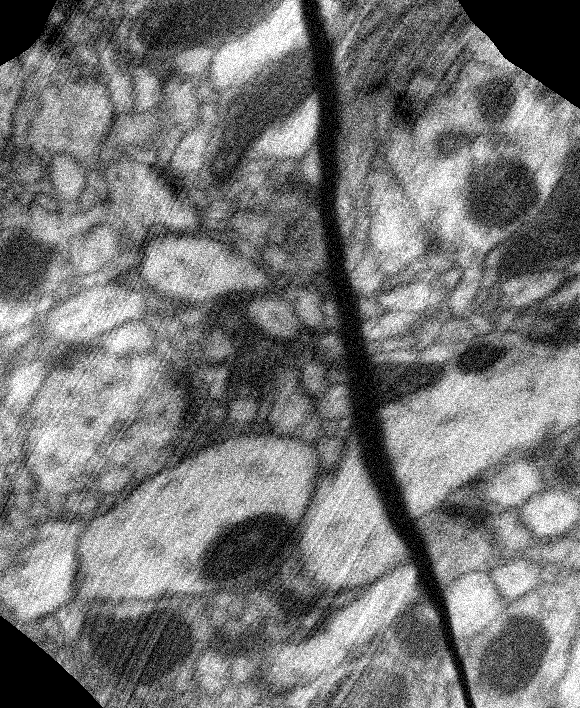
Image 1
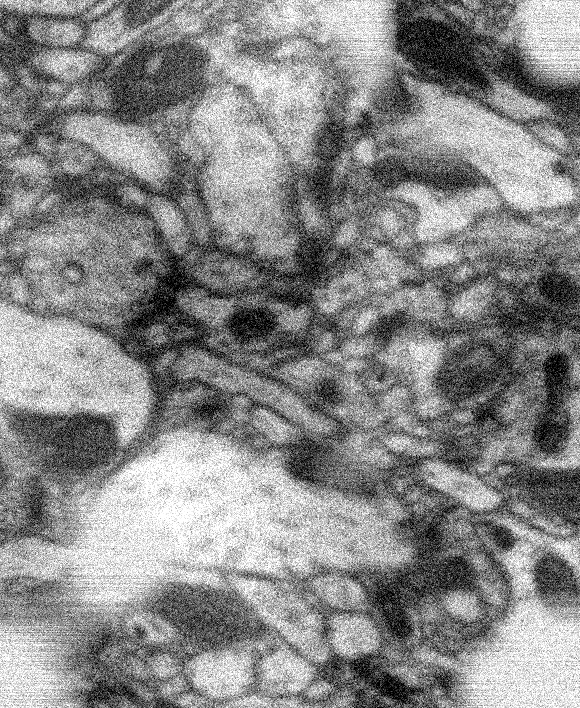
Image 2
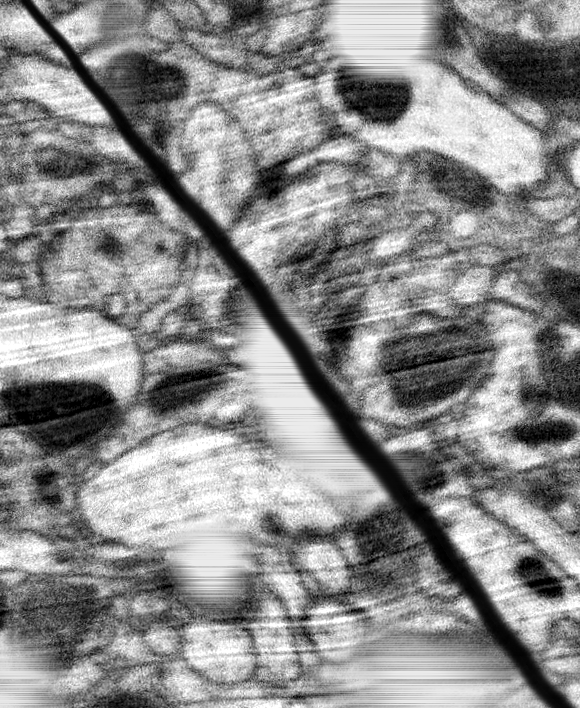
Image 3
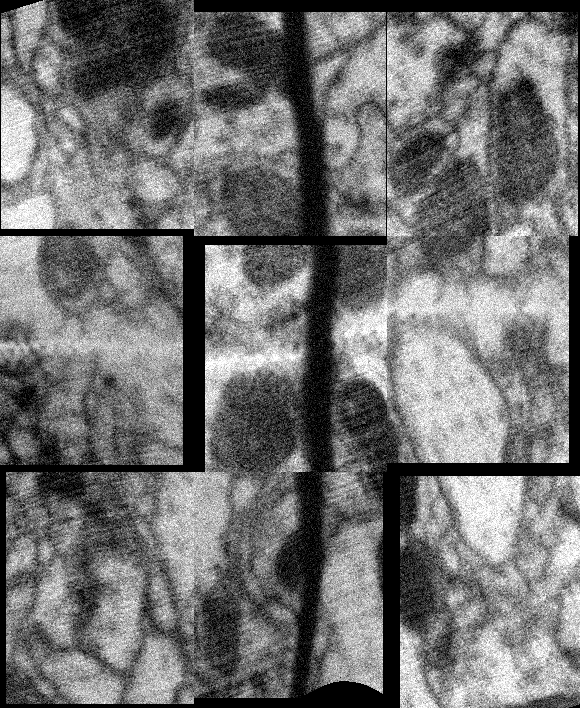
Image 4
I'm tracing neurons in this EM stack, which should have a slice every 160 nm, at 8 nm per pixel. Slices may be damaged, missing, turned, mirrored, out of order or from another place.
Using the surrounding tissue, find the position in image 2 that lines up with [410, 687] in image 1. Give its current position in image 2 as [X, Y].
[103, 644]

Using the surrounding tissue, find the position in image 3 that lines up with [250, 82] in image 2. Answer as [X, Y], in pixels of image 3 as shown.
[236, 106]

